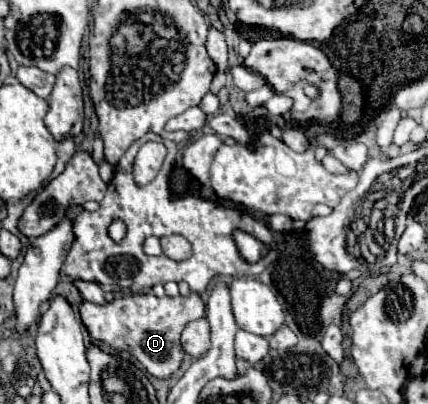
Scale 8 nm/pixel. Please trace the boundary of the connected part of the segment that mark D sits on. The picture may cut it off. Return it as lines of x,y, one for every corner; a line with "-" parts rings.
191,292
189,296
163,296
163,298
157,298
153,294
129,294
129,296
119,296
115,298
115,308
109,308
109,304
93,304
93,302
87,302
83,300
79,304
79,316
91,336
91,340
101,340
105,344
109,344
111,348
117,348
117,350
125,350
129,352
131,356
135,356
151,376
155,378
171,378
171,374
175,374
185,358
185,352
183,352
183,346
181,346
181,332
183,328
191,322
191,320
197,320
205,314
205,304
201,300
199,294

